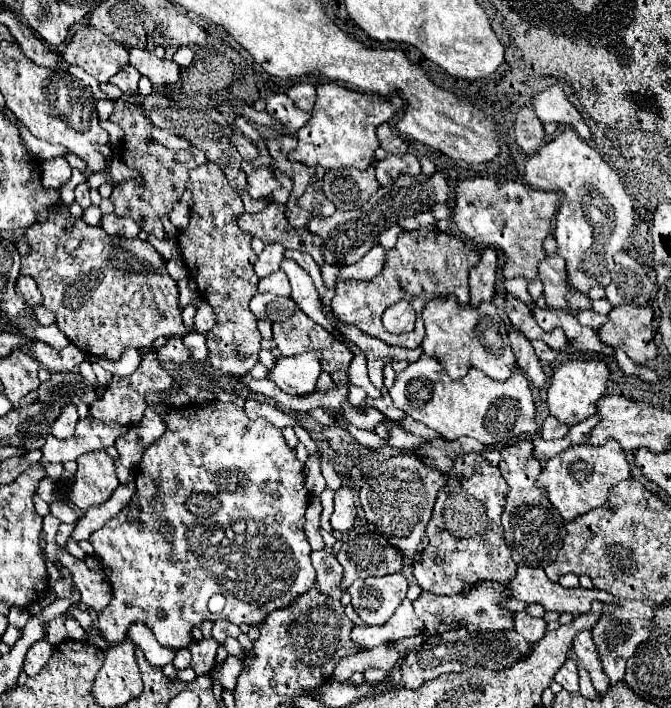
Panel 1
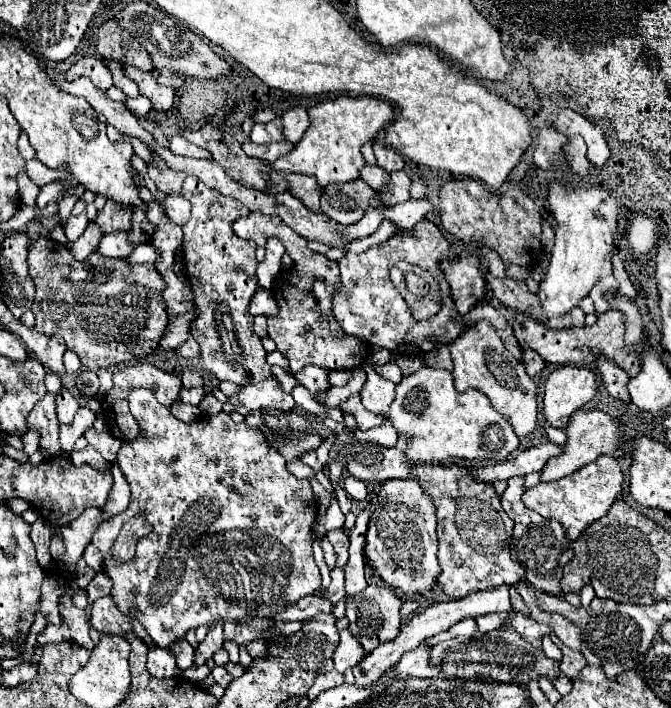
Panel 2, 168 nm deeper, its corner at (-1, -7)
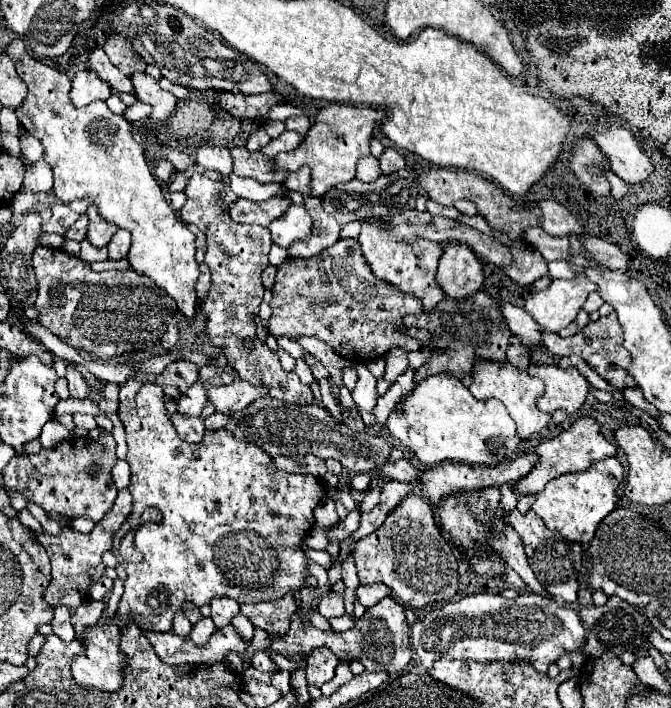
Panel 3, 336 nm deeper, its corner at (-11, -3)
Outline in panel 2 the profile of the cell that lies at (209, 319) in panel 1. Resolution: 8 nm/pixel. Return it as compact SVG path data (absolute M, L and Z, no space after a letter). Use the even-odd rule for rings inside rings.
M194 310L168 320L166 334L160 340L162 350L174 350L174 348L180 348L184 344L186 336L190 336L190 330L188 330L190 328L190 318L194 318Z

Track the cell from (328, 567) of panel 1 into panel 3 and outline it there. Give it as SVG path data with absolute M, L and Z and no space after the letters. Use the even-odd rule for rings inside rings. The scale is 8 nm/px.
M284 596L282 600L262 604L242 604L240 612L250 618L254 628L262 628L266 634L286 634L292 614L298 612L296 600Z

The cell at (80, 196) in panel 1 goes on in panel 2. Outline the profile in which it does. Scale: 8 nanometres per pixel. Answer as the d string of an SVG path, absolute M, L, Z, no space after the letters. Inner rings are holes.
M78 200L74 210L72 210L72 214L68 216L68 220L64 224L64 236L68 238L68 242L78 240L82 236L82 232L86 230L86 226L88 226L88 218L86 218L86 210L84 208L86 208L86 202Z

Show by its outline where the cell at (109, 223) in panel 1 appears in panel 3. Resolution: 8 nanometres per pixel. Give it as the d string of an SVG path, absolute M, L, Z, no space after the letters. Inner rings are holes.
M118 230L108 244L108 256L110 258L124 258L130 250L130 244L132 244L130 234L126 230Z

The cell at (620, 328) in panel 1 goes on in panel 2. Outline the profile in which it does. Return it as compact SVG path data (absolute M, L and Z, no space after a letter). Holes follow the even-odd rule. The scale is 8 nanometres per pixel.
M608 310L598 316L594 326L582 326L582 328L568 328L568 330L550 330L548 326L534 322L532 318L526 318L526 314L516 314L514 320L514 336L520 342L522 348L536 350L546 362L550 364L576 364L576 366L594 366L594 360L600 356L610 358L614 364L618 364L628 376L636 376L640 370L640 362L636 352L626 354L624 350L624 330L622 330L622 316L616 310Z

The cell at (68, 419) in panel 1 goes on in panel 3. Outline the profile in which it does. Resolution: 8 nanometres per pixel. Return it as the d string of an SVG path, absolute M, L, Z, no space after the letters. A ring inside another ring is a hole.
M68 364L66 380L68 380L68 388L70 388L70 398L82 400L82 398L88 396L88 384L86 384L86 380L82 378L82 374L76 370L74 364Z

